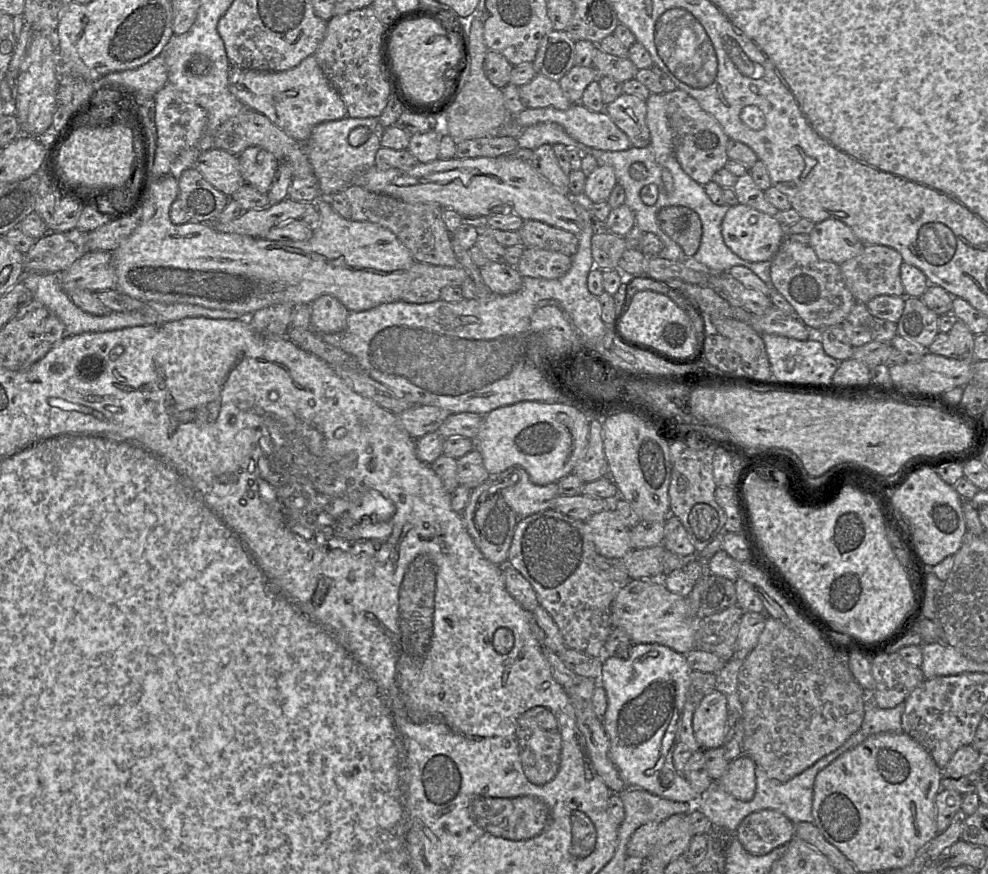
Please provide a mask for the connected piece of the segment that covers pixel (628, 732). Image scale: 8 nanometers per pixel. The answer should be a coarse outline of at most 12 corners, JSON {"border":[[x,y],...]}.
{"border":[[686,656],[602,659],[603,727],[627,788],[695,804],[673,765]]}

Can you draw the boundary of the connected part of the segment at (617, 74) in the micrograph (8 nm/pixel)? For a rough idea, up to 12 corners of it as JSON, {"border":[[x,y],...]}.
{"border":[[597,46],[592,68],[597,79],[619,83],[638,70],[628,57],[605,53]]}

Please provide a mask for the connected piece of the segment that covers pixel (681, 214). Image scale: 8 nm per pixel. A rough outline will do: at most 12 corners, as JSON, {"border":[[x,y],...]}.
{"border":[[685,206],[657,215],[664,234],[686,257],[702,236],[699,215]]}

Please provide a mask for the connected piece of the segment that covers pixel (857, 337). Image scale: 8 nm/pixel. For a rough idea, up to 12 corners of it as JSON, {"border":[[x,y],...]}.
{"border":[[855,302],[841,326],[853,347],[872,341],[873,315]]}

